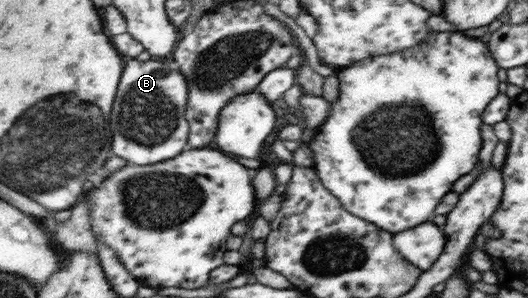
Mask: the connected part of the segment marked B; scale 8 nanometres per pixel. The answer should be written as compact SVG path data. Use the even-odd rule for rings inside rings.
M127 57L121 95L117 95L117 107L113 107L113 155L133 165L173 159L183 151L187 139L187 121L183 119L186 103L187 83L177 69L160 61L141 62Z

